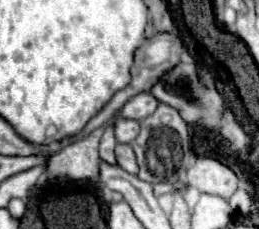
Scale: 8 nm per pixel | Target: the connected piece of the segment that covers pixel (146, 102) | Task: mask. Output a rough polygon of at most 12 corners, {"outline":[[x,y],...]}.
{"outline":[[143,91],[125,103],[121,117],[141,119],[157,109],[159,101]]}

